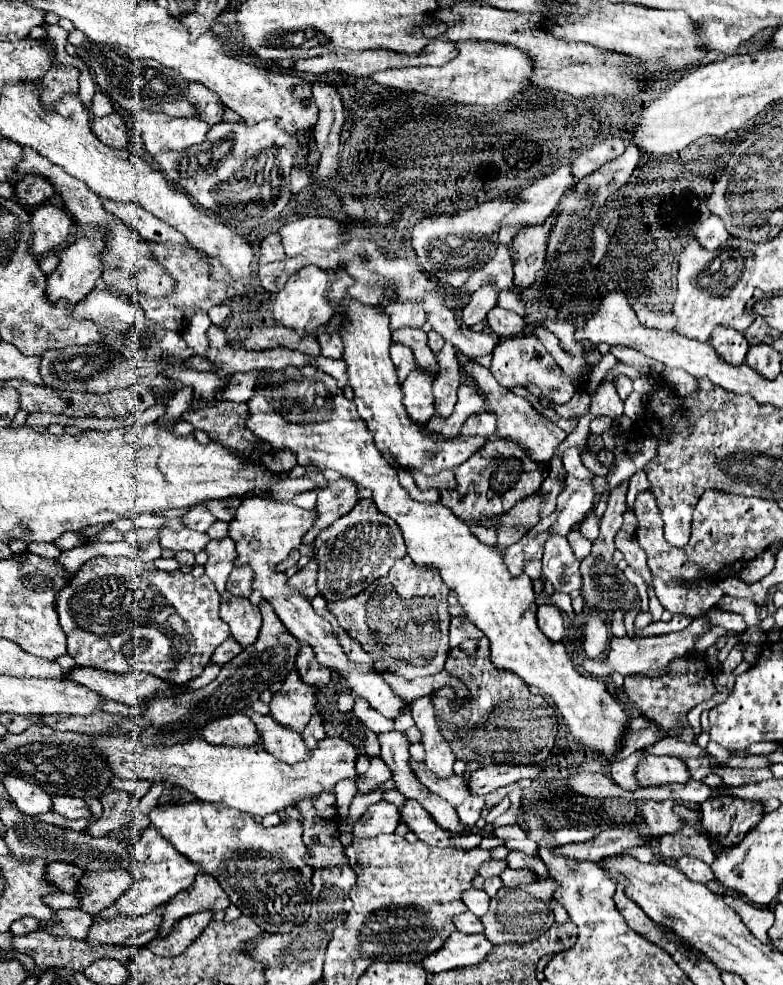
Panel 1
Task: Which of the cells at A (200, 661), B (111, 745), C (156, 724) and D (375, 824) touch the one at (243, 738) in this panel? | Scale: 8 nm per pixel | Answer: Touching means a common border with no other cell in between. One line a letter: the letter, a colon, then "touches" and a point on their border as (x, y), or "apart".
A: apart
B: touches (228, 745)
C: touches (218, 719)
D: apart

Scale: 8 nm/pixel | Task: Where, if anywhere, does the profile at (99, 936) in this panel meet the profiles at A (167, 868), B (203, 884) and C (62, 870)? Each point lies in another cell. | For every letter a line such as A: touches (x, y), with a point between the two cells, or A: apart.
A: touches (131, 915)
B: touches (162, 920)
C: apart

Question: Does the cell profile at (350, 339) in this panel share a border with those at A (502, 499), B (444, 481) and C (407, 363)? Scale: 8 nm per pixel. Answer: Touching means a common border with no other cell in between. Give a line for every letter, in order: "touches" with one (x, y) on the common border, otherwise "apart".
A: touches (471, 455)
B: touches (432, 473)
C: touches (393, 364)

